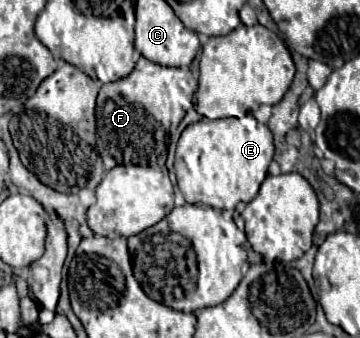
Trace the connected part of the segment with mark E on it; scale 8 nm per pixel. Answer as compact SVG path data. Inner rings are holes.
M243 116L241 120L237 118L223 118L223 120L199 120L195 124L189 124L177 144L177 156L175 156L175 176L177 176L177 186L183 194L183 198L189 204L203 204L211 208L221 208L221 210L233 210L239 202L251 202L259 186L268 173L269 164L273 160L275 147L273 134L265 124L259 124L253 116Z

